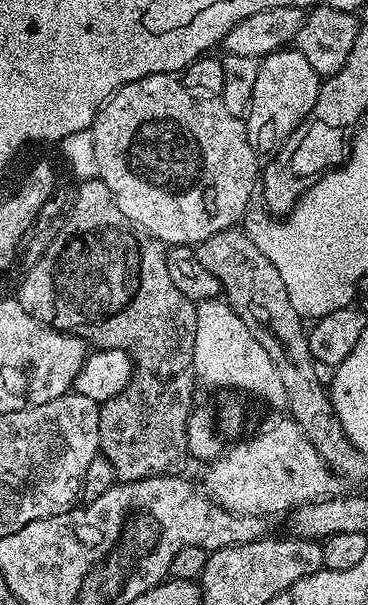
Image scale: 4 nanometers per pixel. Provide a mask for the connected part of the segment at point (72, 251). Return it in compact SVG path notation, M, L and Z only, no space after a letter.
M97 178L84 180L77 186L79 188L74 194L74 201L71 202L70 209L66 212L66 221L59 226L58 233L51 240L46 253L31 266L30 273L23 278L22 289L16 293L16 299L19 304L24 306L24 310L28 310L28 314L32 314L32 318L36 318L41 324L55 328L58 332L66 332L69 336L78 336L86 341L87 345L93 346L95 349L119 348L128 353L131 362L134 364L134 373L128 382L128 386L124 386L124 390L120 390L120 394L116 394L116 398L108 398L98 409L100 414L100 442L98 443L100 455L108 458L108 462L112 462L115 477L122 482L143 480L153 476L168 476L177 469L174 467L182 459L187 459L188 456L186 451L188 418L192 411L192 405L195 403L195 401L193 402L194 384L196 385L193 364L193 338L196 335L197 318L196 304L195 301L188 299L184 294L180 294L180 290L176 290L175 284L172 283L166 265L167 249L162 241L155 240L154 237L148 236L145 232L135 228L129 220L124 218L124 214L120 214L108 186L104 186L102 180Z

